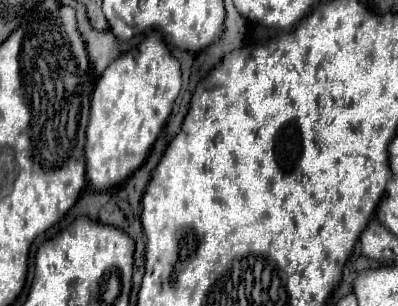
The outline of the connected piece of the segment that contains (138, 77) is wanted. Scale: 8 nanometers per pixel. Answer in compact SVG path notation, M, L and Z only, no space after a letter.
M158 32L104 70L92 94L84 148L86 180L94 190L106 192L142 166L172 112L180 88L180 62L170 54Z

